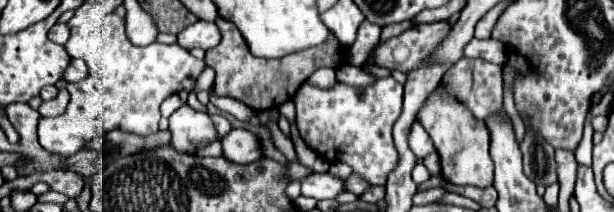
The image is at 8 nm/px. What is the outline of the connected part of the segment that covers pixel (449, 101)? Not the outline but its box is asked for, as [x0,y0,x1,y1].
[417,89,493,187]

